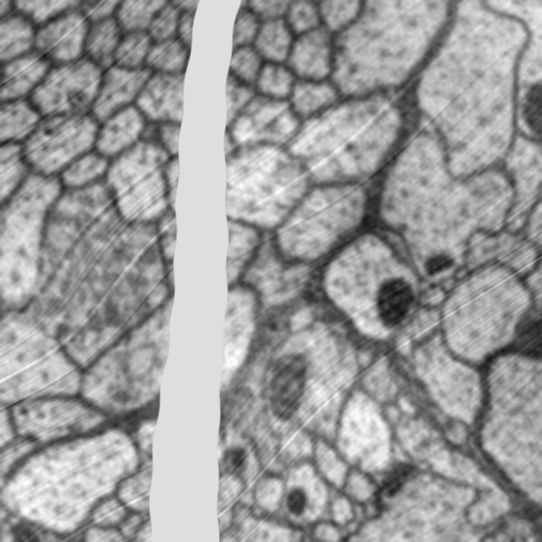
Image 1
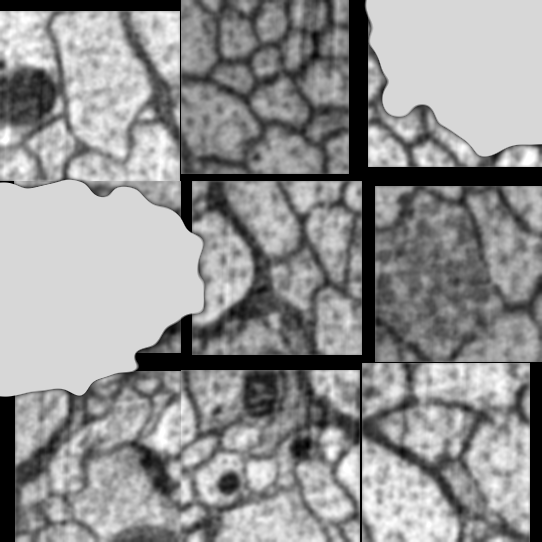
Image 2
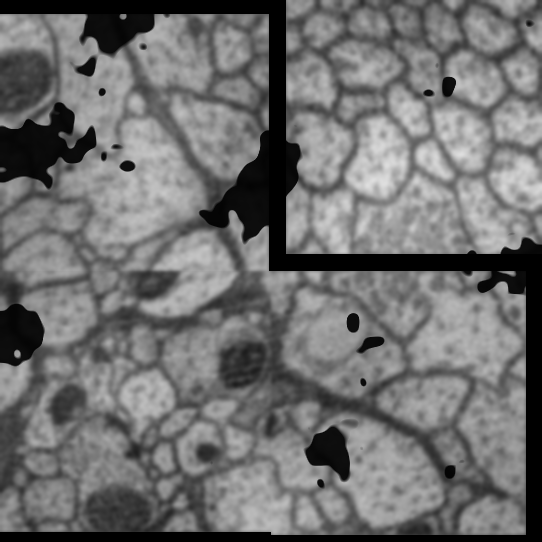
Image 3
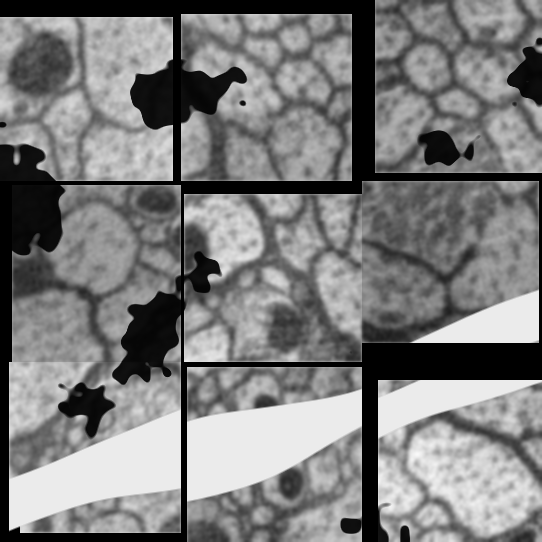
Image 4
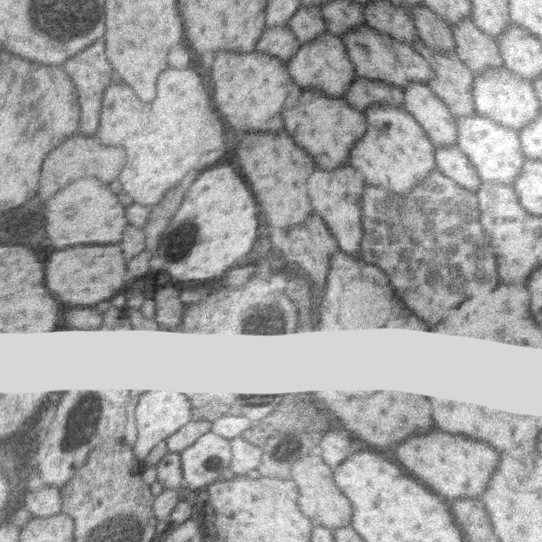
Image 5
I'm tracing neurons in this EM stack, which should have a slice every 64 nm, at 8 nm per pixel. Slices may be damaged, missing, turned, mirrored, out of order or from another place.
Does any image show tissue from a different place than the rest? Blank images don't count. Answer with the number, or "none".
none

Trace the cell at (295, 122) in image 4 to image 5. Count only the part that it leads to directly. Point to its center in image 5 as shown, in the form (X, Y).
(326, 126)

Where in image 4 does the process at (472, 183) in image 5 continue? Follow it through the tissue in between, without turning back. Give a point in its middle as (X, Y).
(454, 100)

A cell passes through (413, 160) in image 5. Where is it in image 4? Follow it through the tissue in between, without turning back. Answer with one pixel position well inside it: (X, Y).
(400, 122)

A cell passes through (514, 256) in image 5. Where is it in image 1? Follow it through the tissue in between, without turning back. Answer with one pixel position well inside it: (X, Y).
(6, 251)

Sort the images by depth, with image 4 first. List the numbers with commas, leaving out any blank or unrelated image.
4, 1, 2, 3, 5

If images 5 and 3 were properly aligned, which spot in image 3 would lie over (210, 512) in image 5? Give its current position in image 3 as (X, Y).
(207, 505)

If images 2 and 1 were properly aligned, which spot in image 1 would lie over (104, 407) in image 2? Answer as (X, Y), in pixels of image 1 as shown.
(446, 436)

